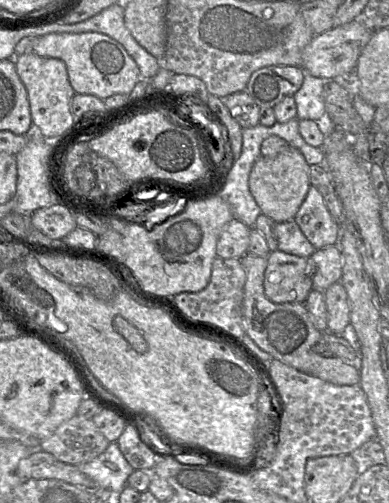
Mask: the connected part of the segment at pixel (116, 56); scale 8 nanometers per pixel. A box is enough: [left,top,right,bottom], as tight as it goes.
[33,32,141,100]

